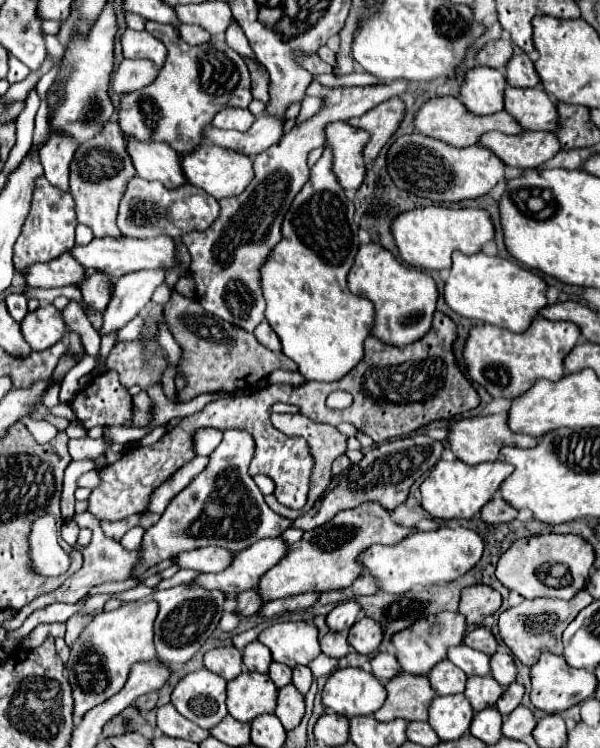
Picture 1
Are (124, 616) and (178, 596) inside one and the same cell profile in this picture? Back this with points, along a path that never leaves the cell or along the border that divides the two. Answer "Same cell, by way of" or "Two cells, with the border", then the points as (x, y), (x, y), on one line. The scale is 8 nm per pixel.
Two cells, with the border (151, 599), (155, 601), (155, 603), (157, 603), (158, 605), (158, 613), (154, 622), (154, 646), (156, 649), (156, 660)

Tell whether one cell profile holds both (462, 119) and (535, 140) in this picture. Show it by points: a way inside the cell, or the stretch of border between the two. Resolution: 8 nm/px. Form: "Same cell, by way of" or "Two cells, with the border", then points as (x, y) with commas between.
Two cells, with the border (478, 144), (480, 136), (483, 135), (483, 133), (498, 131), (509, 135), (516, 135), (517, 133), (521, 133), (521, 131), (524, 130)

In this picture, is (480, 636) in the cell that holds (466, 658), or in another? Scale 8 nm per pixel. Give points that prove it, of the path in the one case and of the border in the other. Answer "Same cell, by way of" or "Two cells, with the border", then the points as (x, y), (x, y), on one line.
Two cells, with the border (463, 643), (465, 645), (468, 645), (470, 648), (476, 649), (477, 651), (481, 651), (481, 653), (485, 653), (485, 655), (488, 655), (490, 658)

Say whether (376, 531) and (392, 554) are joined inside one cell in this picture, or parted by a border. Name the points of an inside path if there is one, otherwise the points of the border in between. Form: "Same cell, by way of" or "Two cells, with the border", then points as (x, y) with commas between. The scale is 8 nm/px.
Two cells, with the border (363, 569), (362, 565), (358, 564), (357, 557), (365, 549), (374, 544), (394, 545), (402, 541), (409, 533), (412, 533), (413, 529)

